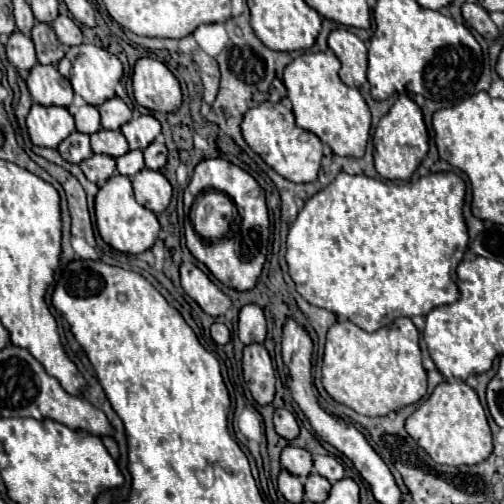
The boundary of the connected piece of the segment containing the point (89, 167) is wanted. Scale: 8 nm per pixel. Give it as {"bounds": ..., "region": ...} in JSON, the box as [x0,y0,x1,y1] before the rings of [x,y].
{"bounds":[80,155,116,185],"region":[[[92,155],[92,157],[84,159],[80,163],[80,167],[92,183],[102,185],[108,177],[112,177],[116,173],[116,159],[110,155]]]}

